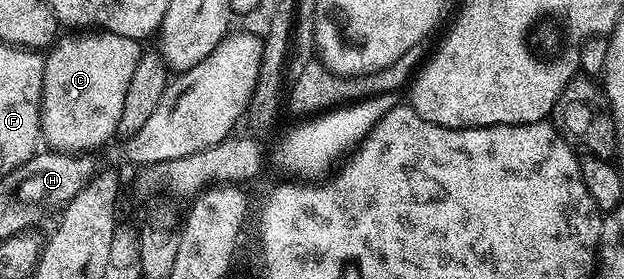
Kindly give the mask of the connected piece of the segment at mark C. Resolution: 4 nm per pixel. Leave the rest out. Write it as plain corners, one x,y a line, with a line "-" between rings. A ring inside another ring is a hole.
80,31
55,42
44,71
44,104
40,131
49,150
87,154
118,133
126,87
138,68
141,42
103,31

